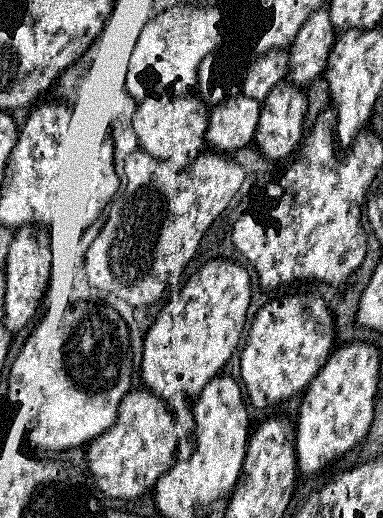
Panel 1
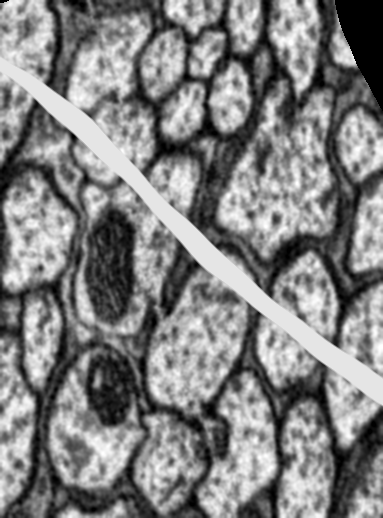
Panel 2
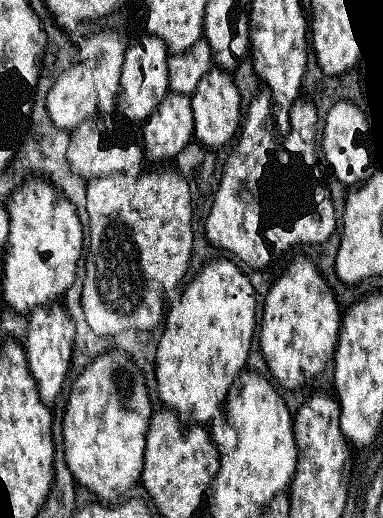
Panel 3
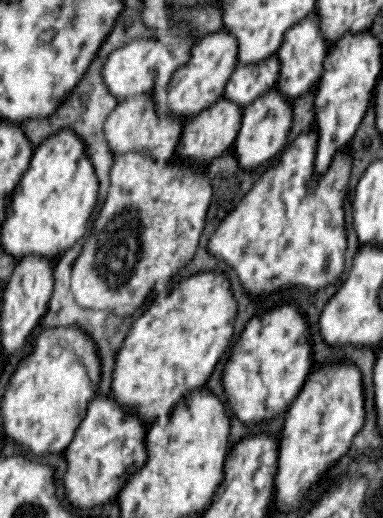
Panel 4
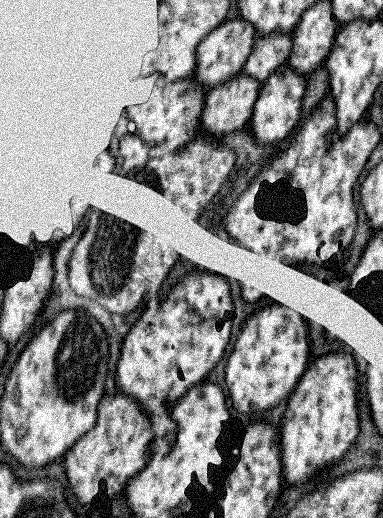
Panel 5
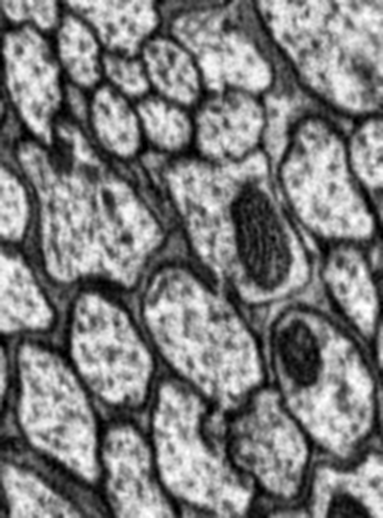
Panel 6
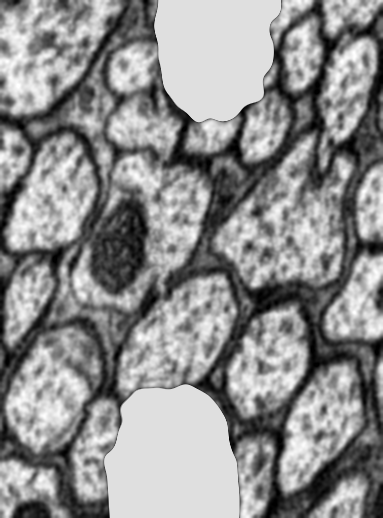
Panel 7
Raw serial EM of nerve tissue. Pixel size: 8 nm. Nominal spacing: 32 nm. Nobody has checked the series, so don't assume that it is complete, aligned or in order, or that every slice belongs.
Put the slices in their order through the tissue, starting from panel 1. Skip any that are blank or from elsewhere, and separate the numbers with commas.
1, 5, 2, 6, 3, 7, 4

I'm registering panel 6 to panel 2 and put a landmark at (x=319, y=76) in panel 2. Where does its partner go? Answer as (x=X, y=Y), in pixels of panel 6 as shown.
(x=22, y=126)

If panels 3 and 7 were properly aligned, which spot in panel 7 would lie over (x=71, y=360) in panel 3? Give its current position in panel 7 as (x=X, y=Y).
(x=44, y=313)

